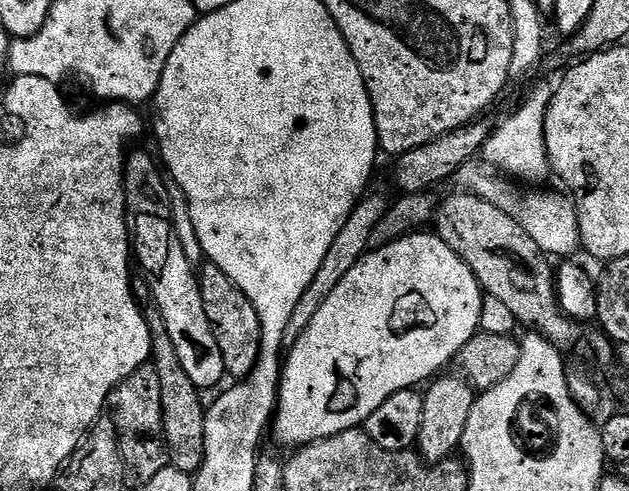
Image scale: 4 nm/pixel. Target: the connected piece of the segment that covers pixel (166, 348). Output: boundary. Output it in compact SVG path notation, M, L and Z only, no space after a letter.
M153 306L145 309L146 321L150 327L150 355L156 374L160 374L160 402L162 403L162 434L166 442L168 460L173 467L182 472L191 474L202 469L204 462L204 418L206 417L207 405L202 404L203 393L188 378L184 366L180 366L180 358L176 355L176 346L172 346L172 338L168 338L168 326L164 326L164 318L160 310Z

